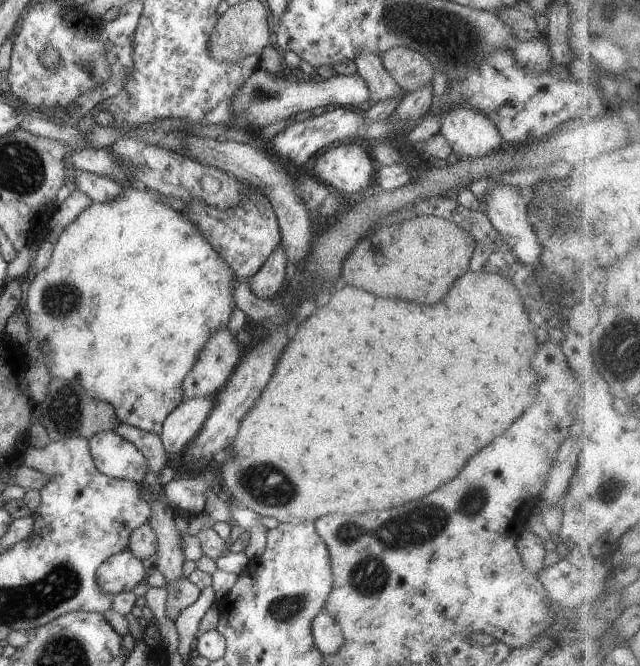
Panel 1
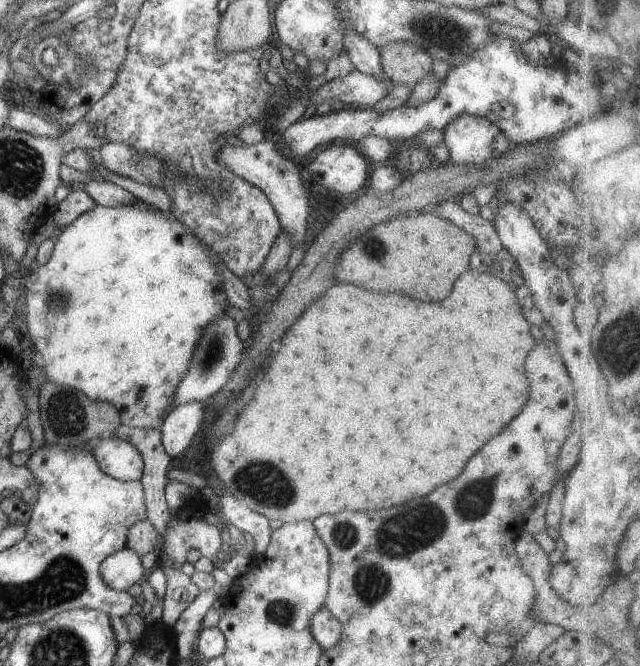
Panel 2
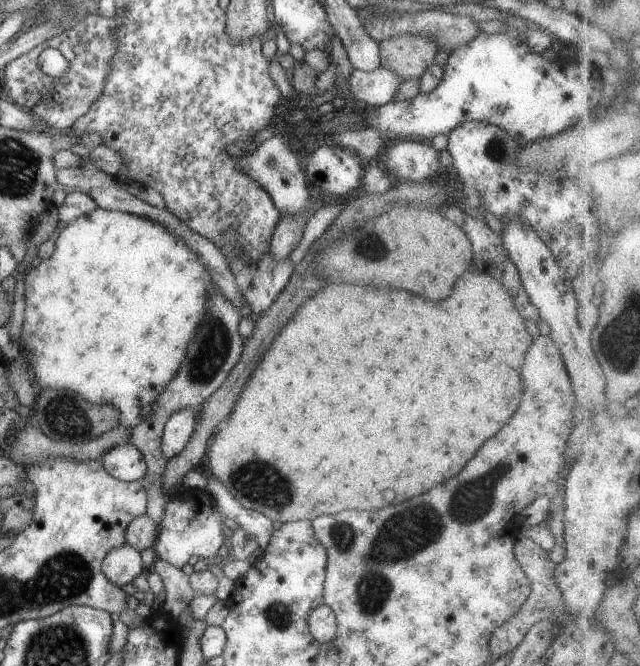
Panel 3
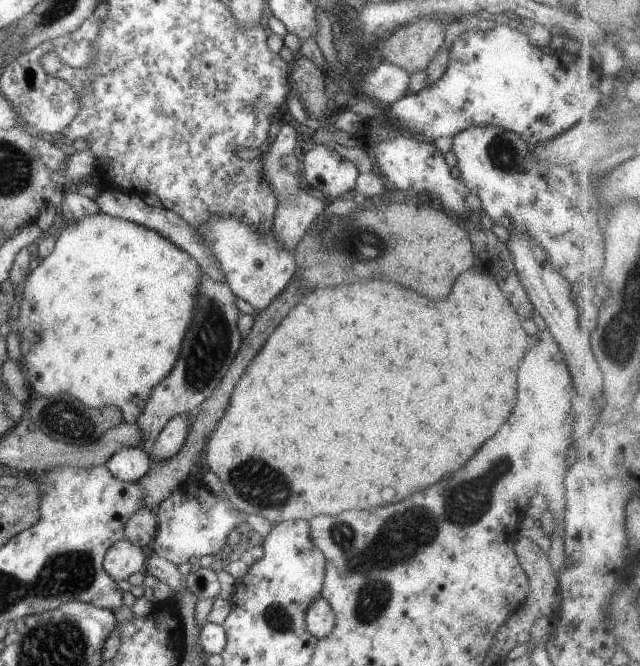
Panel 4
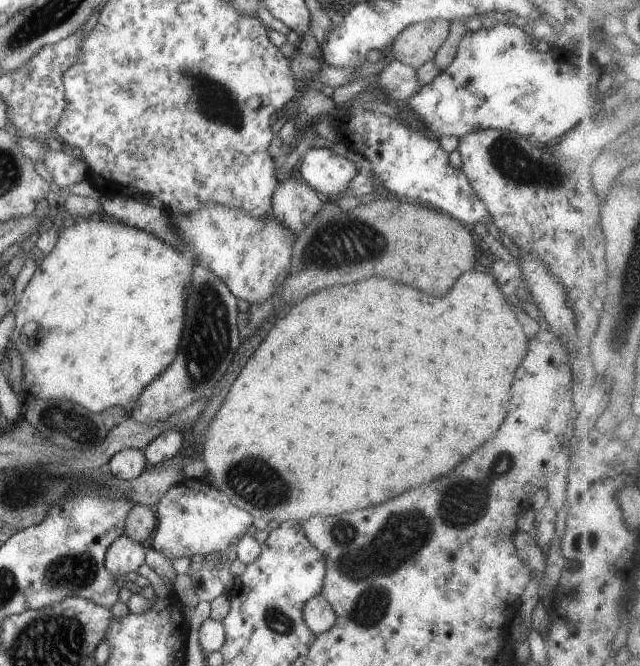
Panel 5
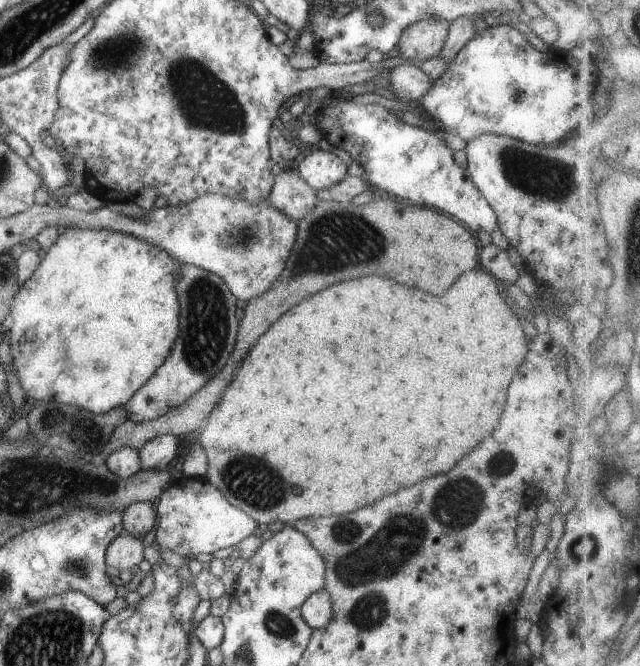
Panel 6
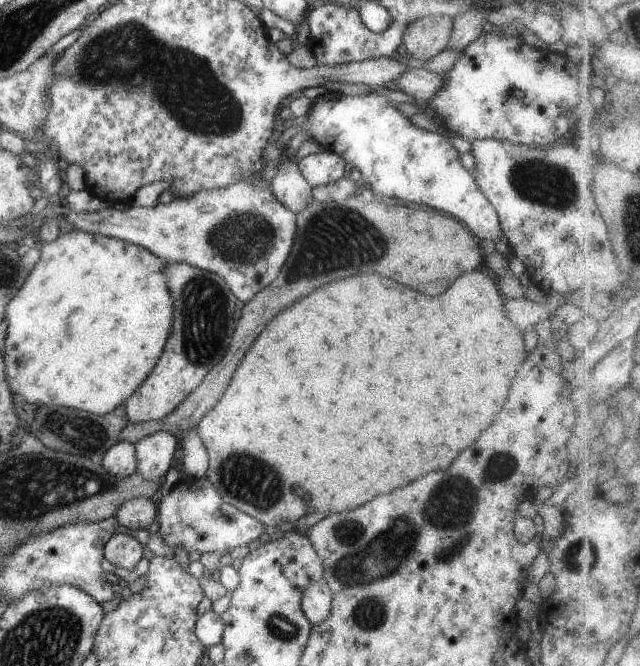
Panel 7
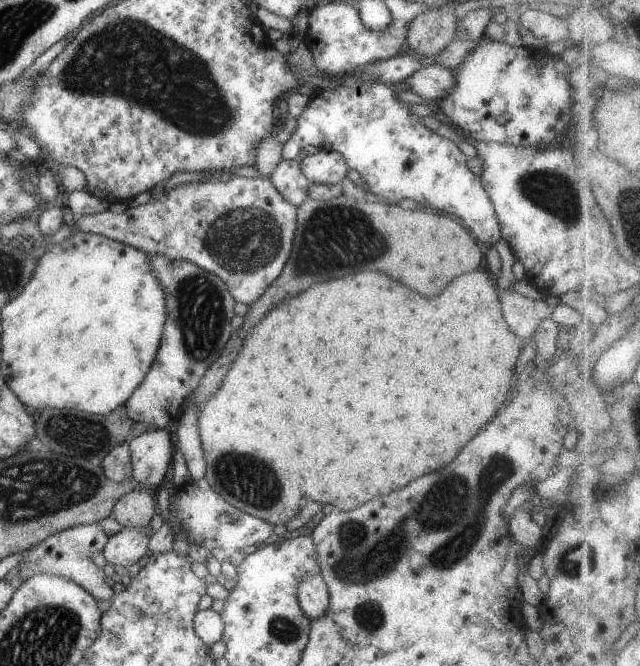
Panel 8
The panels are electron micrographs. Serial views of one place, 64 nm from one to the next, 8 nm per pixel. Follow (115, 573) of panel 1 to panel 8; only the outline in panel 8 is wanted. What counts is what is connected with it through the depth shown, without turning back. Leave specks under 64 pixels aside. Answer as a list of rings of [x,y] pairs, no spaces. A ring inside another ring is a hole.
[[[123,527],[117,534],[109,536],[102,549],[108,564],[128,568],[138,563],[138,560],[148,552],[149,538],[145,534],[145,528],[147,527]]]

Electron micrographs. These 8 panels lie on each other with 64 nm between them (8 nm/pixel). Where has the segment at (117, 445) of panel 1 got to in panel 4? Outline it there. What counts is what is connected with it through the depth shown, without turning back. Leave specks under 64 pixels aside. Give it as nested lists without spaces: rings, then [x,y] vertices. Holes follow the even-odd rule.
[[[142,447],[119,450],[108,458],[105,465],[114,478],[135,483],[152,469],[151,456]]]

